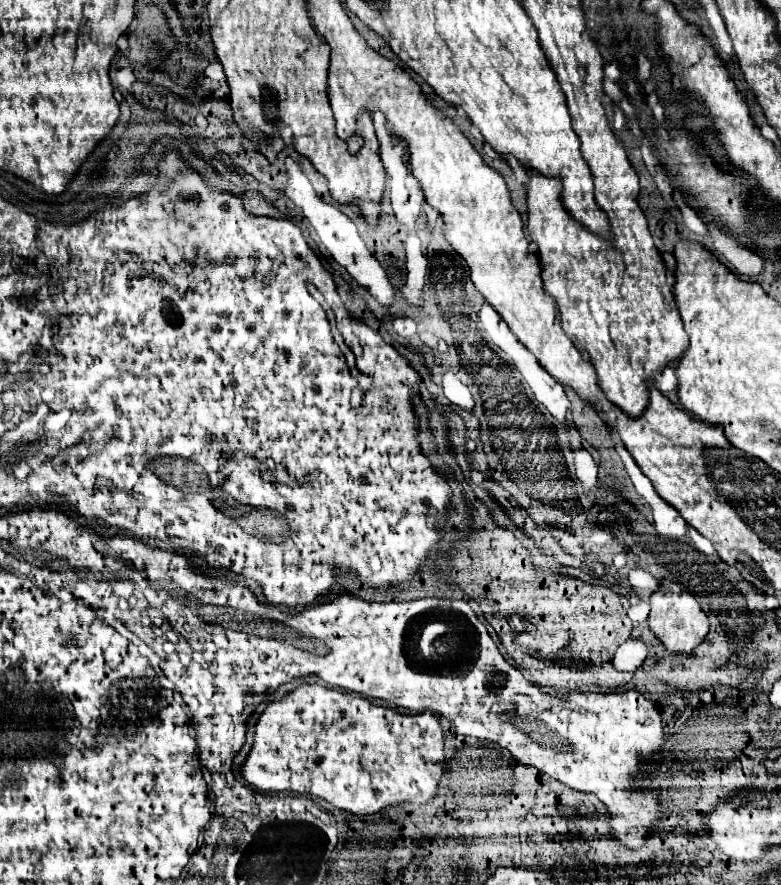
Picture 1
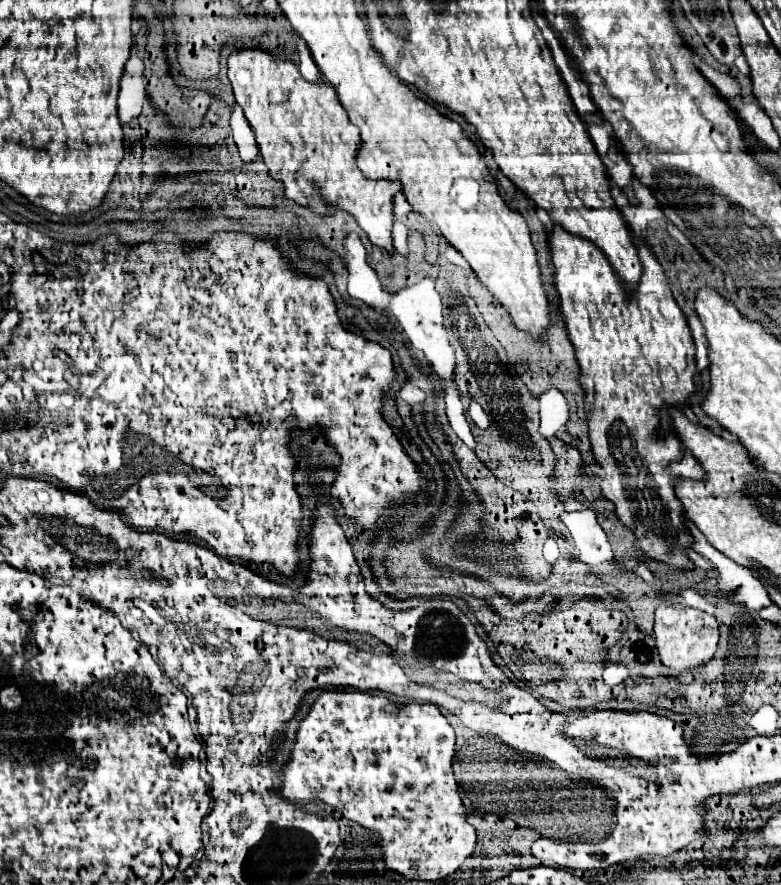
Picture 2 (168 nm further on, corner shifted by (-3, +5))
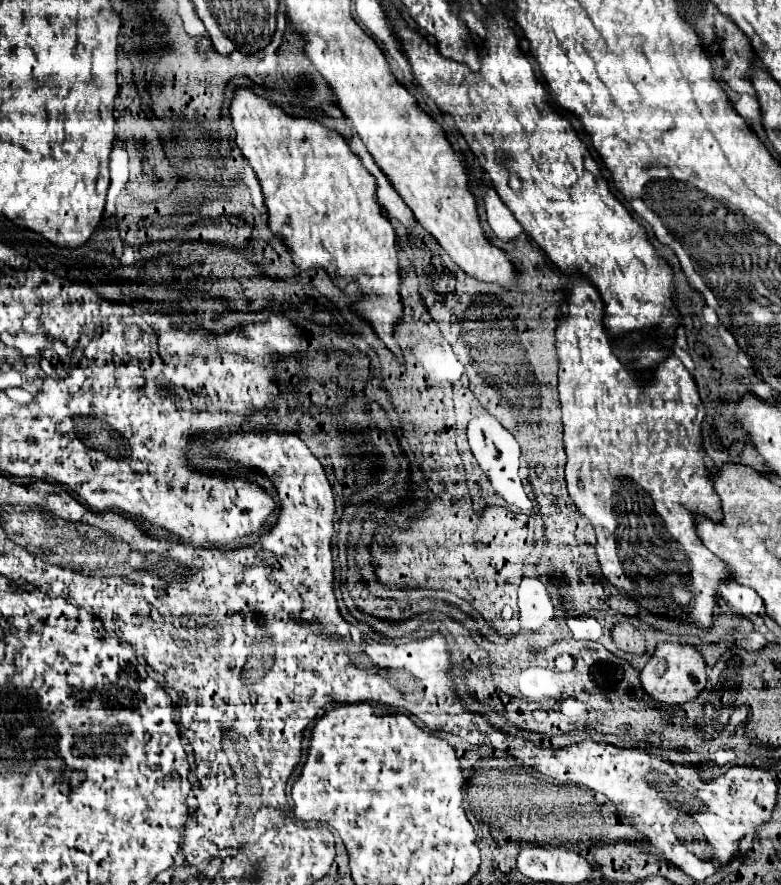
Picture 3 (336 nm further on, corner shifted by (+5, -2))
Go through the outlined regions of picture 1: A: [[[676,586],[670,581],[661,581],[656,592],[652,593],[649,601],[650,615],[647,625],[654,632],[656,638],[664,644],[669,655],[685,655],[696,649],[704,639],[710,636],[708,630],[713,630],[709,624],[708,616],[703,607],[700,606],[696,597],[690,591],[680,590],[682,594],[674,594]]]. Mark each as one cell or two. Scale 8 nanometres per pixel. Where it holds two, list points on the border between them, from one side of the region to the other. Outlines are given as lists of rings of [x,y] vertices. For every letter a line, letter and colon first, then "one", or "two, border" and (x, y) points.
A: one

